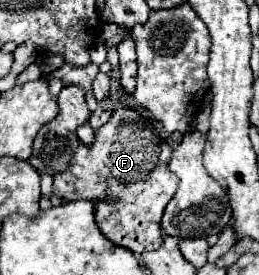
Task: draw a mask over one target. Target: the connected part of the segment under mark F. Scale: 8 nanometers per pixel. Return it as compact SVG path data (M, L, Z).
M117 104L111 120L107 124L103 124L95 134L97 134L95 144L91 148L81 144L71 160L71 166L63 174L55 176L55 182L53 182L55 196L59 196L65 202L95 200L95 222L101 230L101 234L105 238L109 238L113 244L123 246L135 254L157 248L161 244L161 236L163 236L161 216L163 216L167 202L175 194L177 182L179 182L175 178L175 174L171 174L167 168L169 158L171 158L167 140L161 138L161 134L153 128L149 118L141 116L127 104Z

